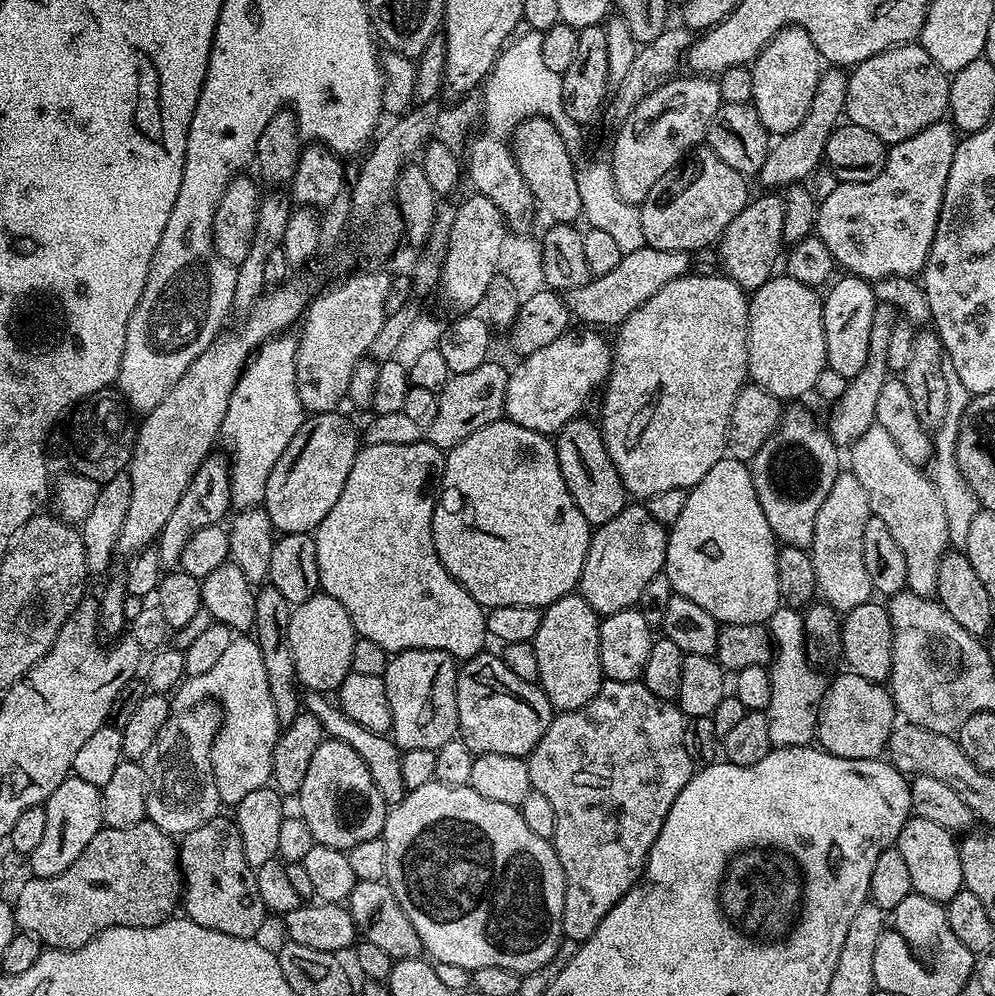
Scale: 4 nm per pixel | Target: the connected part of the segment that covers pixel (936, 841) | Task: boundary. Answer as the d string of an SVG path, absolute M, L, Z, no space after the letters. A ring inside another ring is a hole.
M912 816L902 826L900 837L897 838L894 847L902 854L906 867L910 870L910 882L915 895L947 905L948 900L954 898L954 894L958 894L964 887L960 845L957 837L947 828L937 826L927 818Z

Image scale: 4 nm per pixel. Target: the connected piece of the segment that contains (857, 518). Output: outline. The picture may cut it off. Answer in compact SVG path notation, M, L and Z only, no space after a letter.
M842 470L838 478L834 478L834 486L830 486L830 494L826 494L826 502L818 510L818 518L814 518L814 538L811 553L814 562L814 574L819 595L824 596L823 603L843 614L854 610L854 606L862 606L873 599L874 589L870 582L870 574L866 574L866 562L862 558L862 533L866 530L868 517L872 515L872 507L866 498L866 489L862 482L854 478L850 470Z

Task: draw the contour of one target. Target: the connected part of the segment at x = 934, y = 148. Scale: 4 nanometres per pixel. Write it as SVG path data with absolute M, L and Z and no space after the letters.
M951 123L931 124L926 130L888 148L888 164L878 178L868 184L837 183L830 194L822 197L822 235L833 261L839 267L841 264L845 273L861 276L869 282L885 280L888 276L915 277L923 273L934 242L942 194L946 190L946 178L950 178L950 162L954 162L957 143L958 136Z

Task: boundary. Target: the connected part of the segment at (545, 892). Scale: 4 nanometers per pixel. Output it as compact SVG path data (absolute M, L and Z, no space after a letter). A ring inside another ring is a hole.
M434 779L426 786L411 789L400 804L389 807L382 837L386 846L387 884L397 899L399 911L403 912L405 921L417 930L423 951L433 961L441 960L444 964L453 964L454 967L465 970L482 966L502 966L502 970L525 974L524 972L536 972L539 968L546 967L555 958L556 951L560 948L560 940L565 939L562 930L564 871L558 862L555 847L549 841L538 838L538 834L534 834L534 830L526 826L526 818L522 818L517 805L493 802L491 798L482 798L482 794L478 794L473 788L441 784Z

